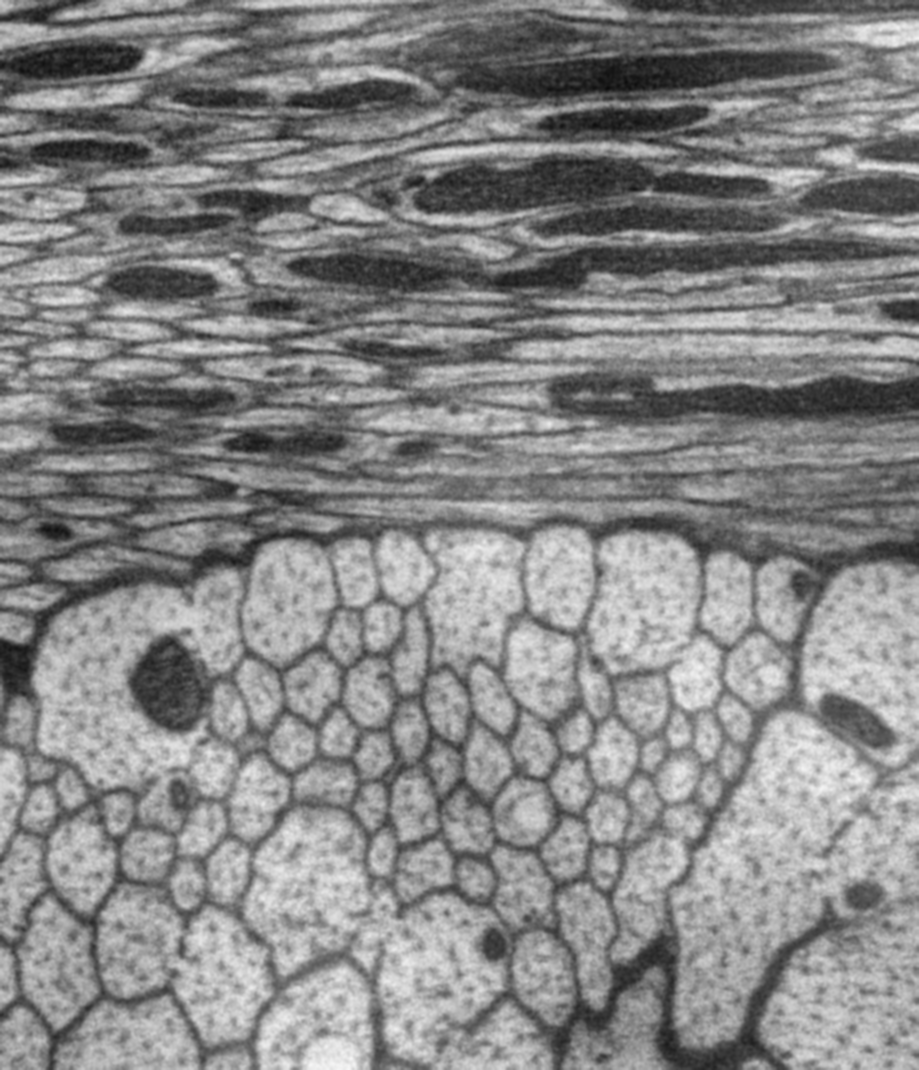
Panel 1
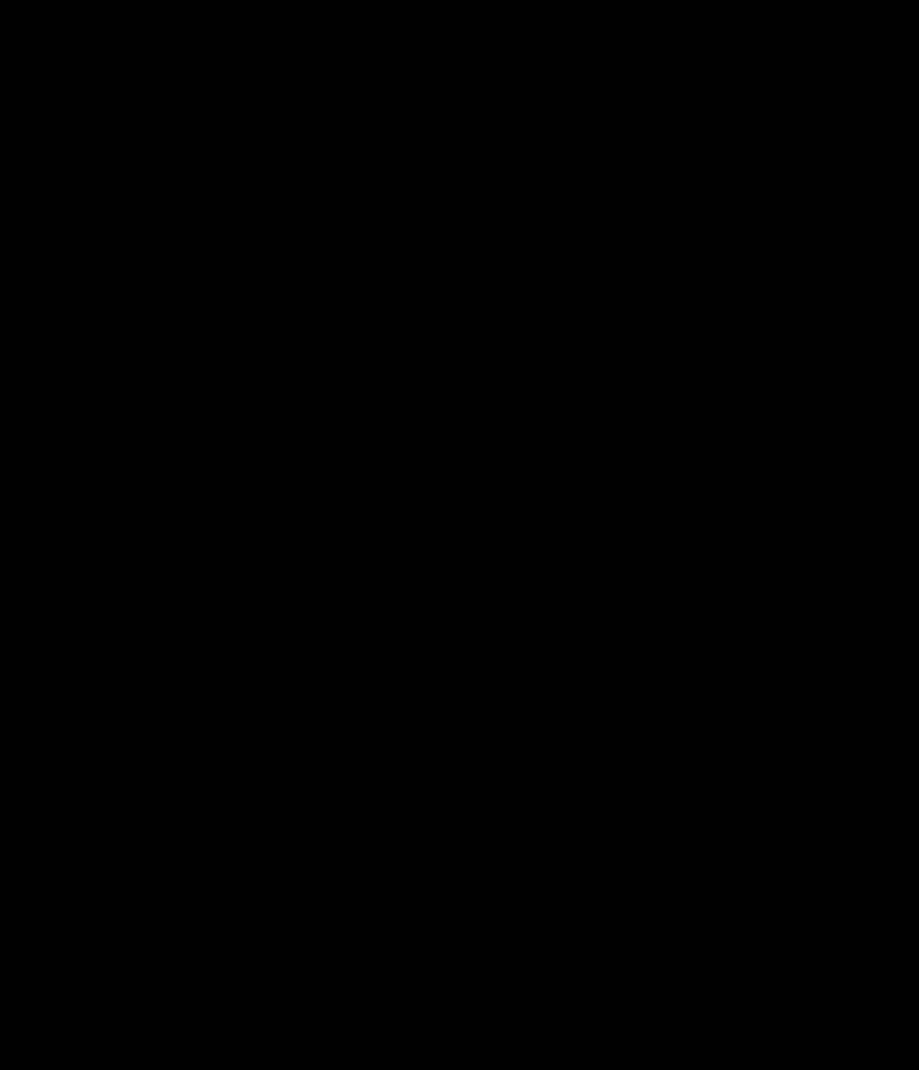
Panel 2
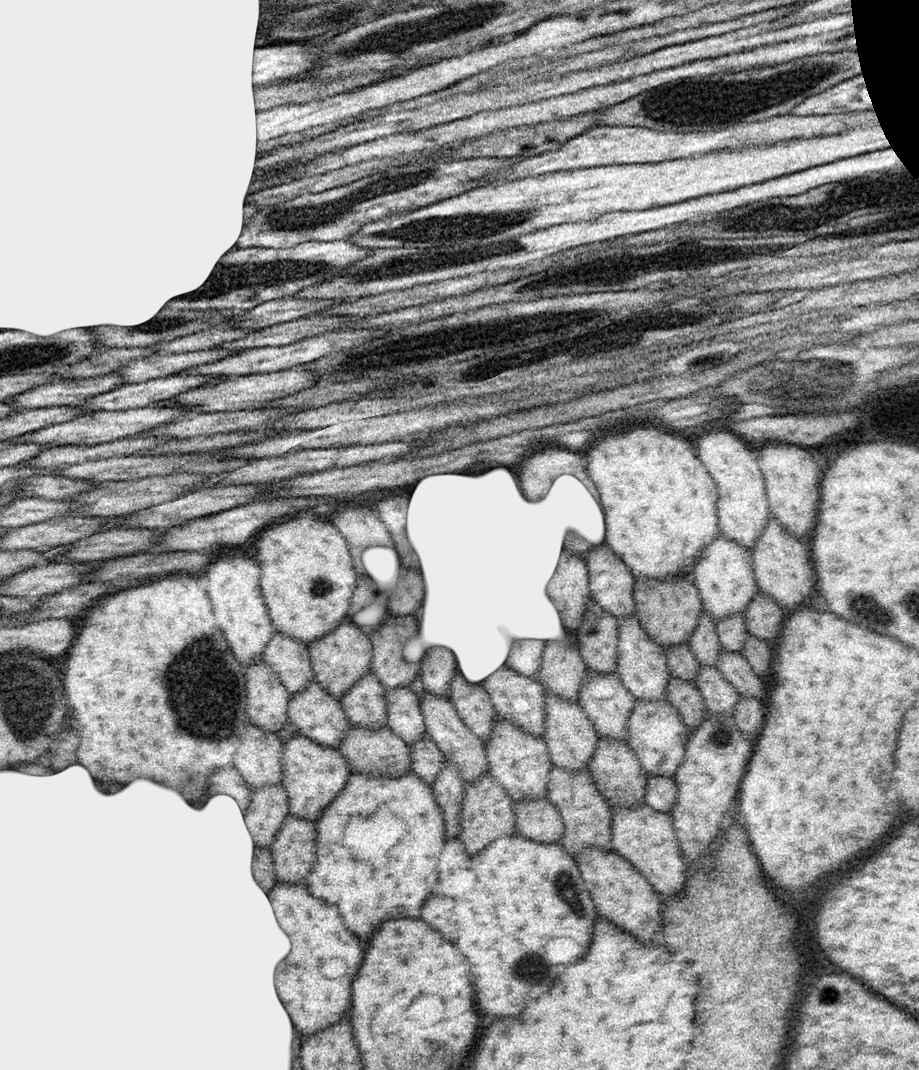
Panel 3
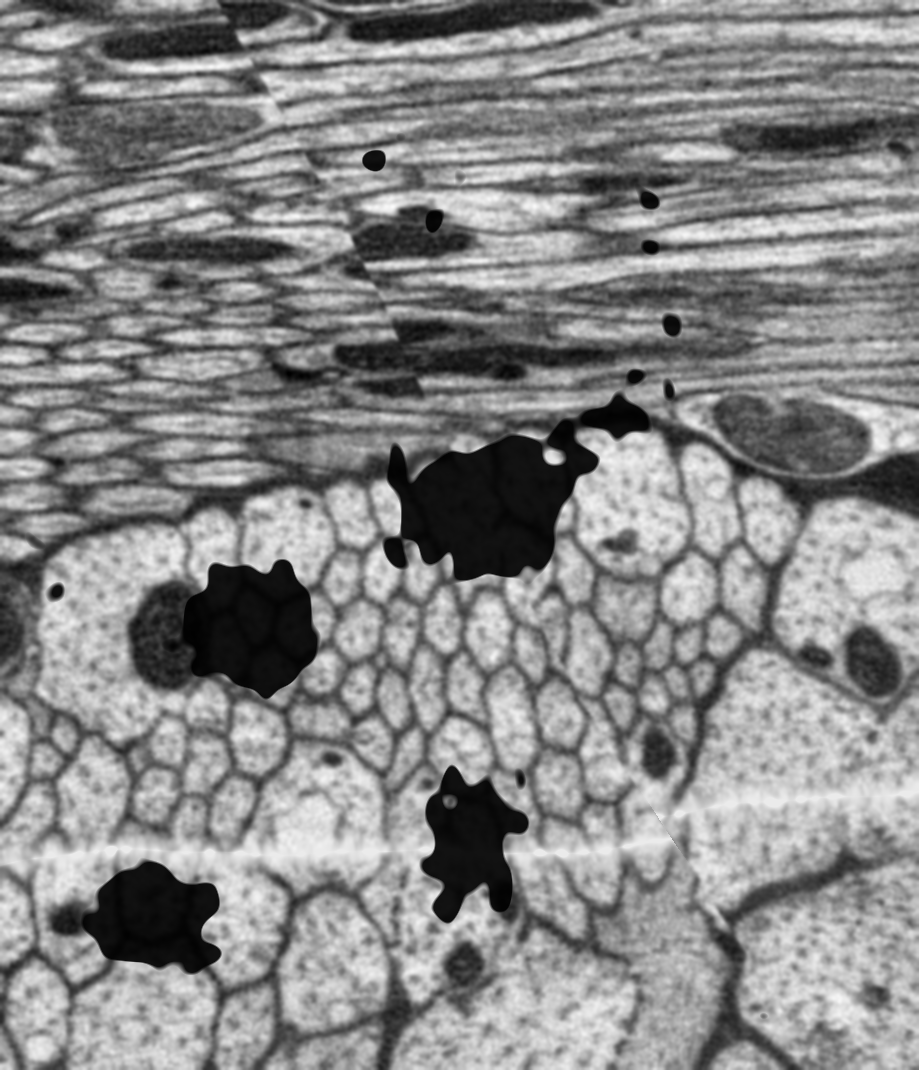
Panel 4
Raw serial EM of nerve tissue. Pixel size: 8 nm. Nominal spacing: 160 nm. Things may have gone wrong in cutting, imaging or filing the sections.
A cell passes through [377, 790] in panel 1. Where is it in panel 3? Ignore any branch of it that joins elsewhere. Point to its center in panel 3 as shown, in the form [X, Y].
[427, 759]

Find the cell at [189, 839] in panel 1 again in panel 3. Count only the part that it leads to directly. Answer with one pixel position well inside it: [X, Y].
[269, 808]

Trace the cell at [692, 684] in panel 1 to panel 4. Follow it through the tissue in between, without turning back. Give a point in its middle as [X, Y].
[689, 591]

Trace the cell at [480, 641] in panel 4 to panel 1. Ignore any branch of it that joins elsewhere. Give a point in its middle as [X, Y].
[491, 702]

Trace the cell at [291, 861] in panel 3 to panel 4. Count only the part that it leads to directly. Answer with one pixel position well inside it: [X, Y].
[230, 806]

